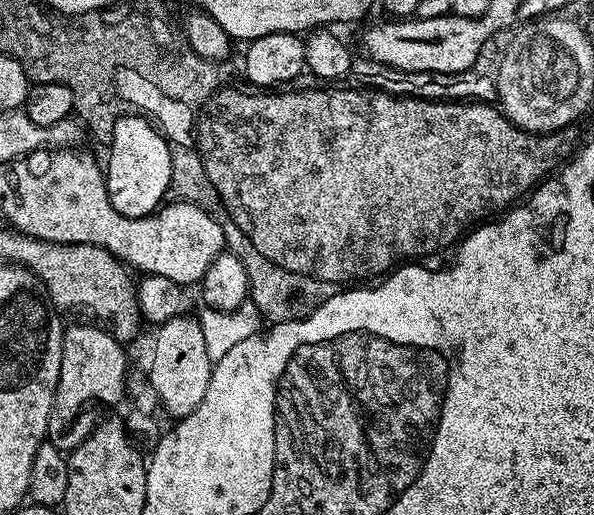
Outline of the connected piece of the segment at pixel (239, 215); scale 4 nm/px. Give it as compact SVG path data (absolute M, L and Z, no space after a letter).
M325 86L322 89L302 89L298 92L264 90L262 104L240 106L238 122L230 122L230 126L228 122L224 122L224 118L220 118L218 124L204 122L202 132L198 134L198 138L194 138L190 146L204 150L210 148L212 166L206 164L206 170L218 188L216 210L225 211L234 226L242 230L258 248L259 253L265 255L276 267L292 272L299 278L309 276L309 281L312 282L336 282L341 286L348 286L353 282L368 282L371 281L368 280L371 276L383 277L391 273L401 262L415 261L412 260L415 256L432 256L443 248L451 249L469 230L503 213L525 194L531 193L541 181L551 177L578 148L575 127L566 127L547 134L525 132L518 125L512 124L500 108L488 102L461 102L456 98L423 99L407 94L389 94L384 90L359 92L356 88L340 87L344 86Z

